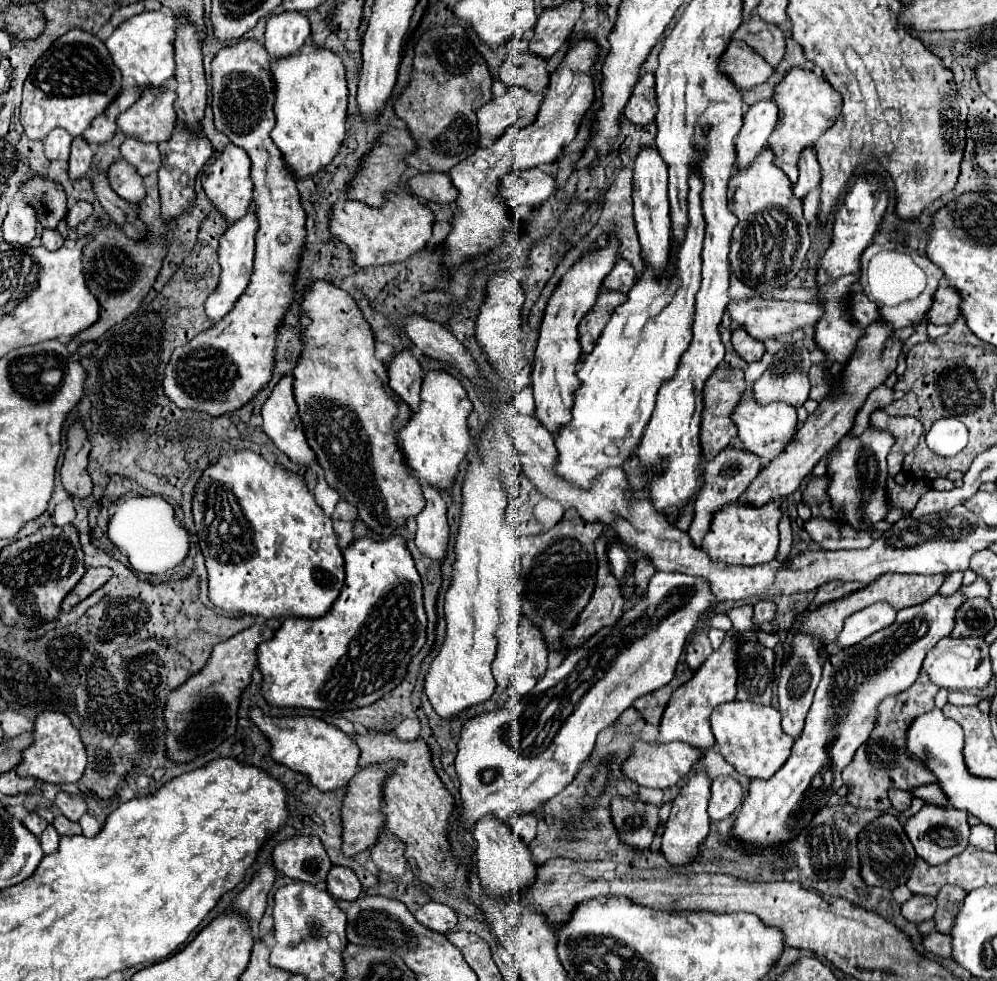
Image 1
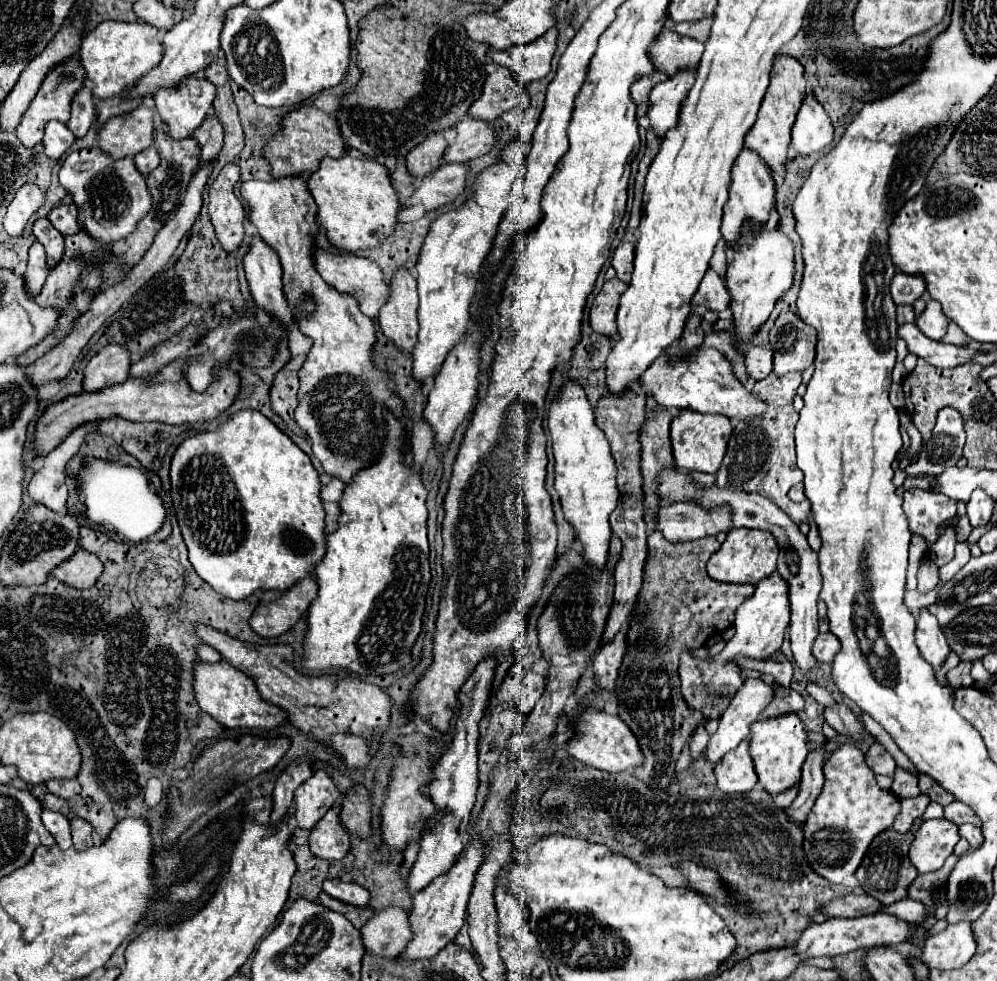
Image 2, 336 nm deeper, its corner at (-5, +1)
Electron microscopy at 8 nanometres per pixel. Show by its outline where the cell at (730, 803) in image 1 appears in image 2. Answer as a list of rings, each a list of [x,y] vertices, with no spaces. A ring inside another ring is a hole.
[[[744,739],[736,749],[732,749],[732,753],[726,753],[722,761],[716,763],[714,773],[718,779],[718,787],[724,793],[746,793],[758,783],[748,745],[750,739]]]

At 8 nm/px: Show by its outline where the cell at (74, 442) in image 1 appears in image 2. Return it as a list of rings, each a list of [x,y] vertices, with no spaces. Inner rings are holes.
[[[106,345],[84,369],[84,389],[98,391],[114,383],[124,383],[130,377],[130,351],[126,345]]]

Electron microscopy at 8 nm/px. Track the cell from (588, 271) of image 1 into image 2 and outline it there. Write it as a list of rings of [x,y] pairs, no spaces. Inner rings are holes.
[[[570,381],[560,393],[560,399],[552,401],[548,411],[548,427],[554,451],[554,487],[558,491],[566,521],[576,529],[576,537],[582,543],[584,563],[592,569],[604,569],[612,527],[608,523],[610,513],[618,505],[616,467],[610,455],[610,445],[594,423],[592,405],[586,399],[584,389]]]

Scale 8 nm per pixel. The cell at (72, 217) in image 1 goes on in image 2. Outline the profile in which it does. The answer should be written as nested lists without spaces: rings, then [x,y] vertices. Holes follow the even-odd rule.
[[[74,203],[70,205],[58,205],[48,215],[50,223],[62,233],[62,235],[76,235],[80,231],[78,223],[78,209]]]

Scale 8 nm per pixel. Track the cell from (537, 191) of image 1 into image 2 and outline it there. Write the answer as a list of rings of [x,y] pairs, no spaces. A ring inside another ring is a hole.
[[[452,163],[440,165],[432,175],[424,175],[420,185],[416,185],[414,193],[404,201],[404,207],[424,205],[426,211],[438,209],[450,201],[454,201],[466,185],[466,167]]]

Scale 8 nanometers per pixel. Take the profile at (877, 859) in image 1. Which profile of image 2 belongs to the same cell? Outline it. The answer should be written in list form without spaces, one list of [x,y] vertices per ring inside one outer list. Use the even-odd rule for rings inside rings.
[[[916,819],[914,825],[912,825],[912,831],[908,835],[896,833],[894,829],[888,829],[884,833],[880,833],[874,839],[874,843],[870,845],[866,857],[862,859],[862,863],[860,863],[858,871],[856,871],[856,879],[860,881],[860,887],[864,889],[864,893],[874,897],[882,905],[892,905],[892,903],[896,903],[900,899],[906,899],[912,881],[918,877],[916,867],[912,867],[912,863],[908,859],[908,849],[910,849],[910,843],[914,839],[914,831],[918,831],[920,825],[922,823],[918,823],[918,819]]]

